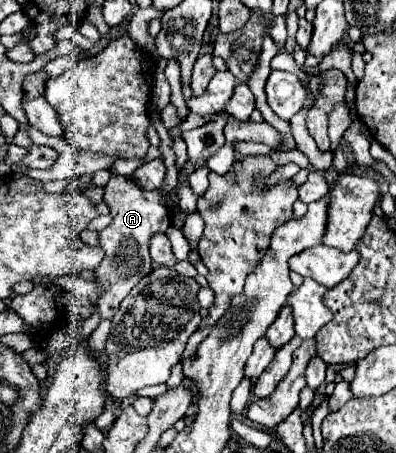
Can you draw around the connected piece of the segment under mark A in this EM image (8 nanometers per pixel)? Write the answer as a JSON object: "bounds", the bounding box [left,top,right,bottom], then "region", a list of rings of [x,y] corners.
{"bounds":[94,176,170,320],"region":[[[110,176],[108,184],[104,186],[104,202],[110,208],[112,222],[98,232],[98,246],[104,250],[104,258],[94,270],[96,282],[100,284],[94,312],[100,316],[100,320],[112,318],[128,292],[152,270],[148,242],[156,232],[164,232],[170,226],[170,210],[164,204],[164,194],[158,190],[140,190],[140,186],[126,176]]]}

